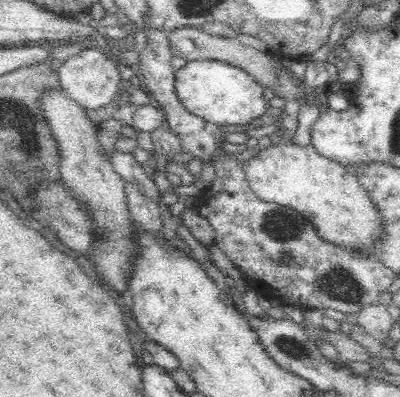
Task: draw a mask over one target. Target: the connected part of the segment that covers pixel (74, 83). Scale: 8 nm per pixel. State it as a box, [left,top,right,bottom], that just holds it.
[58,46,125,110]

